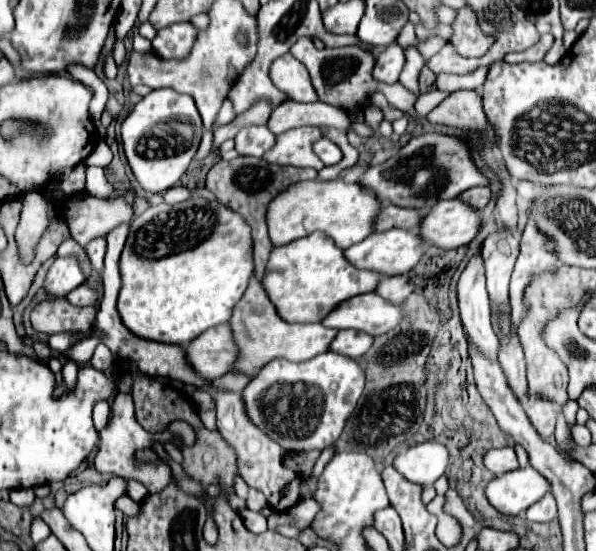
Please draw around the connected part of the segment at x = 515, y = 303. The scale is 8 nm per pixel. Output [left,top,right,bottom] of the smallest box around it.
[509,224,559,328]

